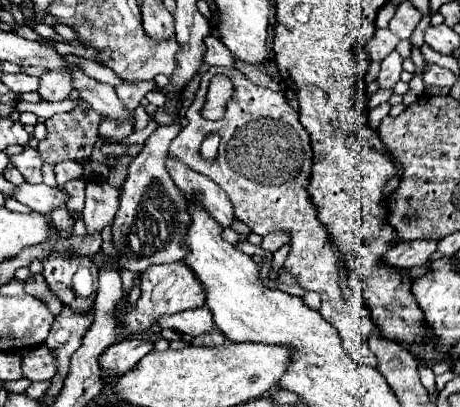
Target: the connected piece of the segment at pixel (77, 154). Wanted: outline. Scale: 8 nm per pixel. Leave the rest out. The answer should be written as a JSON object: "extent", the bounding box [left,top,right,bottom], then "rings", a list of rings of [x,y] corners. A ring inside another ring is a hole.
{"extent":[39,102,101,164],"rings":[[[83,102],[77,110],[67,112],[67,114],[55,114],[51,118],[45,120],[47,126],[47,136],[45,140],[39,142],[39,156],[43,162],[47,164],[59,164],[63,160],[87,160],[99,140],[97,134],[97,126],[99,126],[101,118],[99,114],[95,114],[95,110],[91,110],[91,106],[87,106],[87,102]]]}

